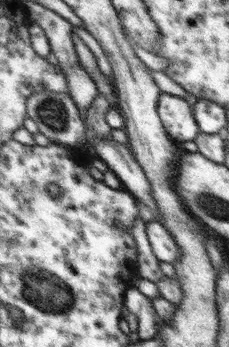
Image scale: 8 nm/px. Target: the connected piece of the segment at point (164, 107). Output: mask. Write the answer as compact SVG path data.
M164 92L159 101L159 116L167 134L180 143L194 142L199 135L199 124L193 109L184 98Z

